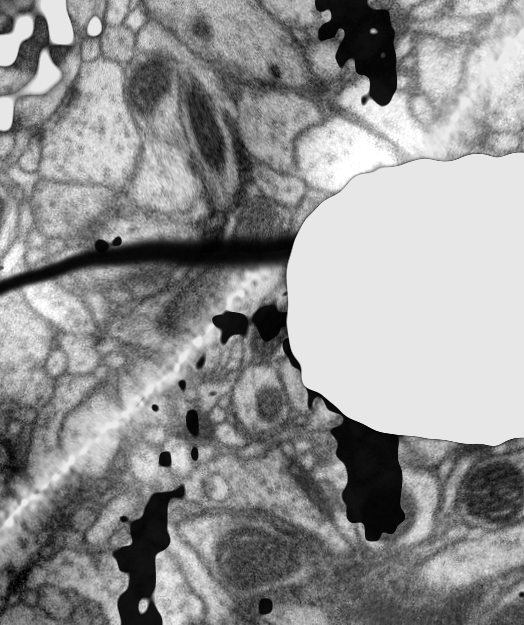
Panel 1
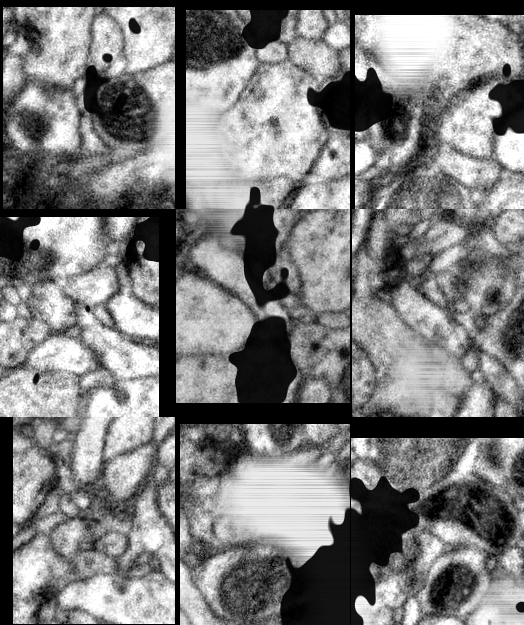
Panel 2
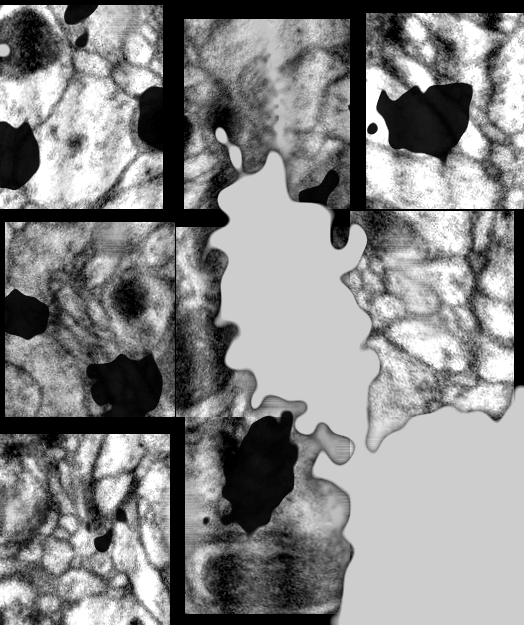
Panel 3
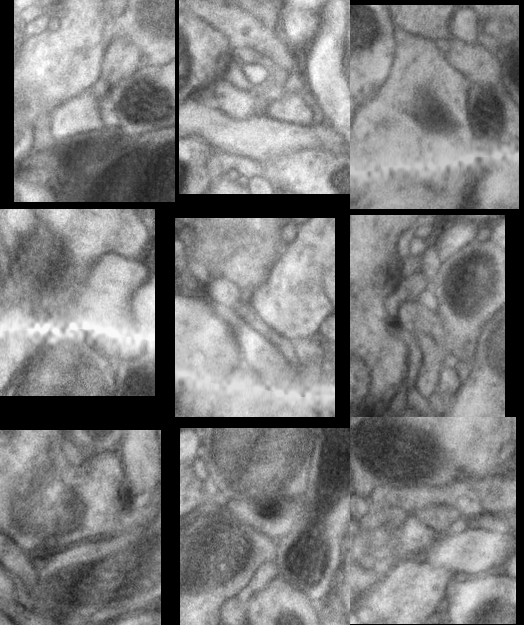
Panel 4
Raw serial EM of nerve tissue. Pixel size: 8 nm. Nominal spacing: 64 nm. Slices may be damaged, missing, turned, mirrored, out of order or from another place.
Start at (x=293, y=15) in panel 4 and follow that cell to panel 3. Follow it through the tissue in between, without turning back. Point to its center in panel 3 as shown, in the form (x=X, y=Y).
(x=109, y=494)

